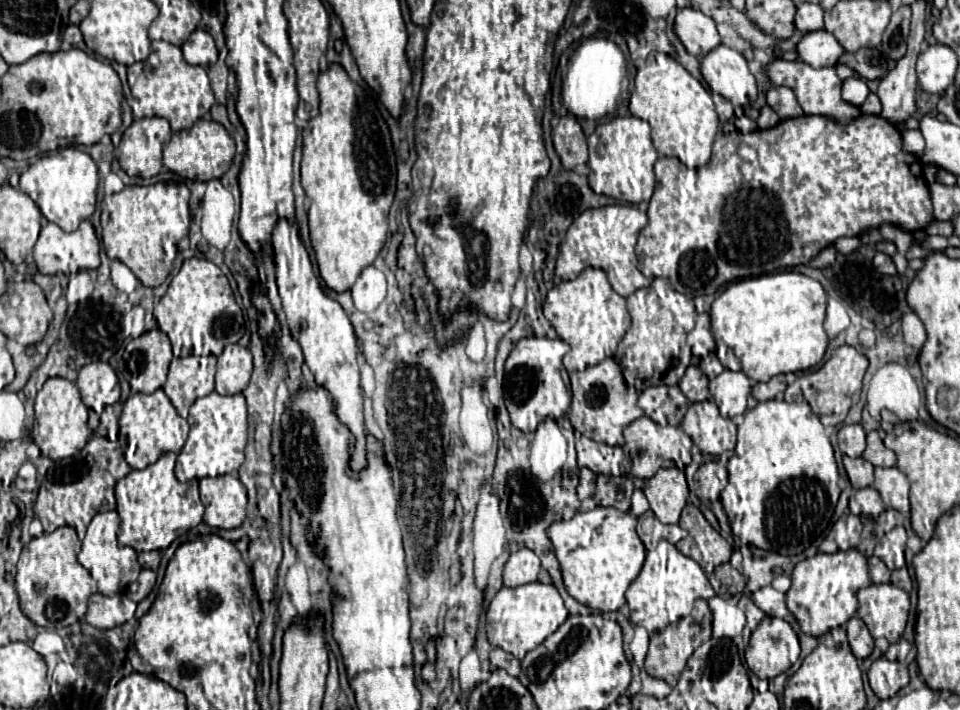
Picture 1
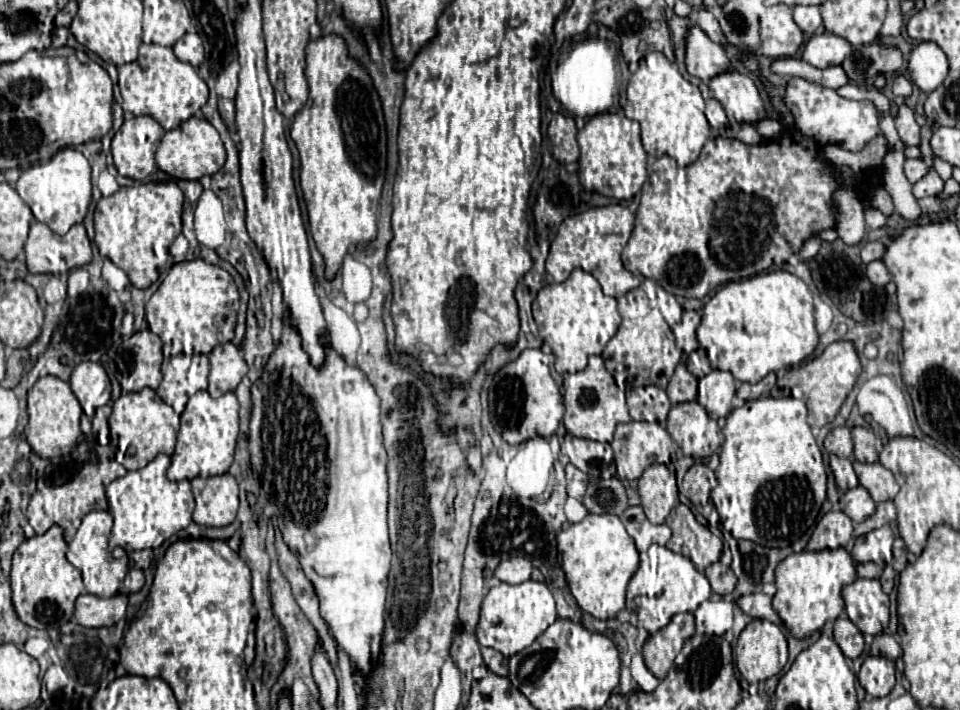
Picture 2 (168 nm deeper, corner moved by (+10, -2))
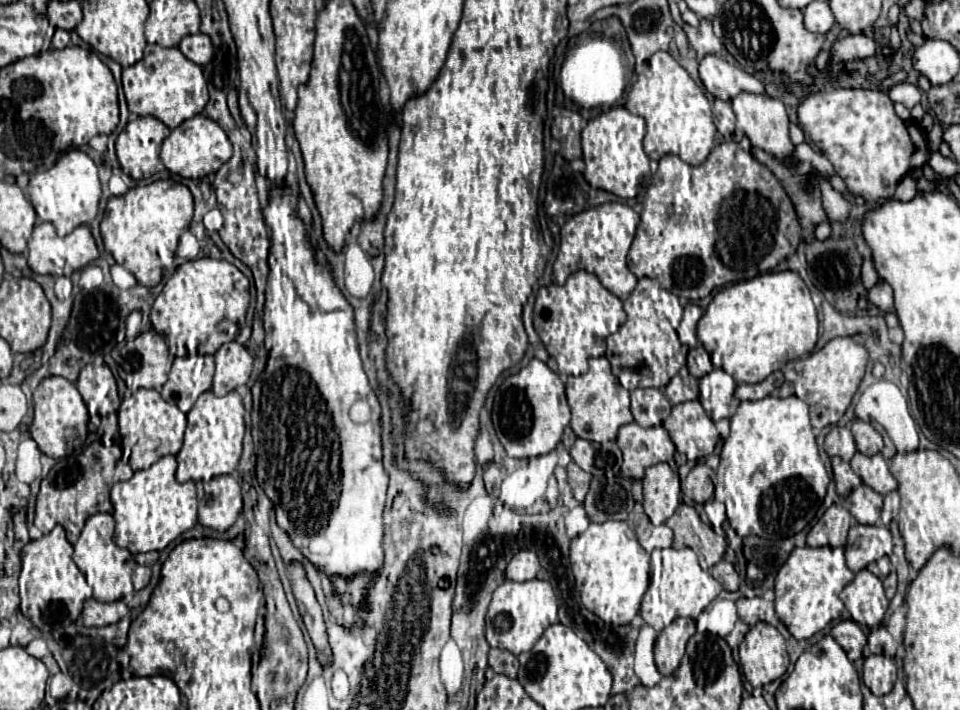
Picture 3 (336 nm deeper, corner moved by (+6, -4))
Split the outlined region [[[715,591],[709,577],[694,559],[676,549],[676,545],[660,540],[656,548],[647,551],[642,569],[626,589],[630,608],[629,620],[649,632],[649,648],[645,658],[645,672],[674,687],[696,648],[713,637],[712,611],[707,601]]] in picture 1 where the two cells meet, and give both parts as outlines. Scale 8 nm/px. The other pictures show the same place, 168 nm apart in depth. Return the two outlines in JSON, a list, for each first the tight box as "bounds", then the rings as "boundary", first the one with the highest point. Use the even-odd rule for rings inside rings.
[{"bounds":[625,540,715,634],"boundary":[[[660,540],[654,550],[647,551],[642,569],[626,589],[625,598],[630,608],[630,623],[643,626],[651,634],[671,625],[672,620],[691,614],[699,599],[708,601],[714,595],[715,591],[702,567],[694,559],[681,554],[676,545]]]},{"bounds":[643,599,713,687],"boundary":[[[699,599],[696,601],[691,614],[678,620],[672,620],[671,625],[656,633],[651,633],[650,647],[643,668],[648,675],[657,680],[664,680],[670,687],[676,685],[694,650],[713,637],[712,611],[708,607],[706,600]]]}]

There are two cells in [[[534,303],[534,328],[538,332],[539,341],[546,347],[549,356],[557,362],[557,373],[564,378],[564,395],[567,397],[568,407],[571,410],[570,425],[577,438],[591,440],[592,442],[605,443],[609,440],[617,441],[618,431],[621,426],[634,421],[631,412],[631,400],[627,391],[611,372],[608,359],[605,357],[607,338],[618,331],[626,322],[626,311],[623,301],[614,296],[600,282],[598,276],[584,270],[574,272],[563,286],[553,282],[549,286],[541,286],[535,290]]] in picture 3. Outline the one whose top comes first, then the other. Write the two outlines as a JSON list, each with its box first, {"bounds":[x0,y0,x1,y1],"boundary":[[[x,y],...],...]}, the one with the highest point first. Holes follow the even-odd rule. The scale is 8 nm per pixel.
[{"bounds":[534,270,626,379],"boundary":[[[584,270],[574,272],[566,280],[563,286],[553,282],[549,286],[541,286],[535,290],[534,303],[534,328],[538,332],[539,341],[546,347],[549,356],[557,362],[559,377],[566,379],[570,376],[581,376],[589,369],[589,359],[605,355],[607,338],[618,331],[618,328],[626,322],[626,311],[623,309],[623,301],[614,296],[600,282],[598,276]]]},{"bounds":[564,356,634,443],"boundary":[[[603,356],[589,359],[589,369],[581,376],[570,376],[564,380],[564,395],[571,410],[570,425],[577,438],[605,443],[617,441],[621,426],[634,421],[631,412],[631,400],[627,391],[611,372],[608,359]]]}]

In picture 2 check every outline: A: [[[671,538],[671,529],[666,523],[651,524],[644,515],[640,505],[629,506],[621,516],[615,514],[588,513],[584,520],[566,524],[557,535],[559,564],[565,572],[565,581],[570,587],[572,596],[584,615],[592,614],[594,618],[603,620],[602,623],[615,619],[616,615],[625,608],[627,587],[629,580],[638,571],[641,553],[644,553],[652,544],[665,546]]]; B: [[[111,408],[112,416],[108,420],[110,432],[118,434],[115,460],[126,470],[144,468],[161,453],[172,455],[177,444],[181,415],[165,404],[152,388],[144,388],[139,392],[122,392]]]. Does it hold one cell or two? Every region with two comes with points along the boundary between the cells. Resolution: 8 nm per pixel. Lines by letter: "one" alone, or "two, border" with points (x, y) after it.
A: two, border (619, 516), (629, 535), (639, 554)
B: one

